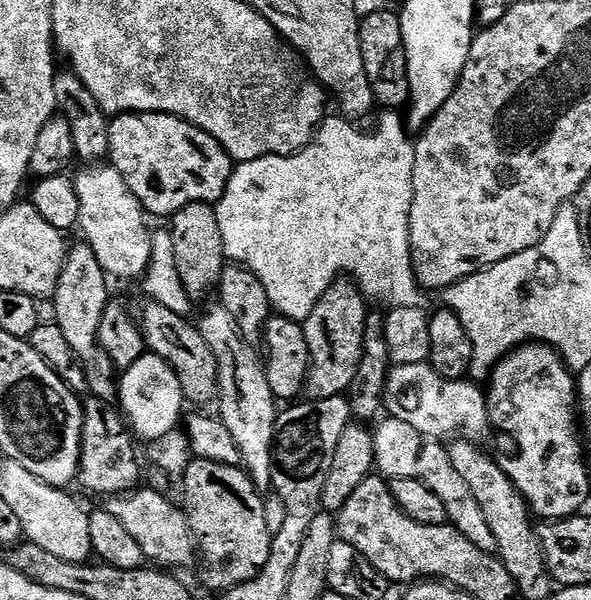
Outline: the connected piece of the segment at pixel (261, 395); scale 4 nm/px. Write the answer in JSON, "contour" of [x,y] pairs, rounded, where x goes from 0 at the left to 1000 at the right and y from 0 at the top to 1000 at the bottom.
{"contour":[[[360,505],[335,533],[342,565],[355,575],[355,585],[369,602],[369,693],[382,705],[403,752],[409,780],[420,797],[442,818],[460,815],[460,733],[470,687],[467,660],[457,652],[450,632],[450,608],[433,590],[435,583],[415,568],[406,548],[393,537],[389,518],[371,505]]]}

